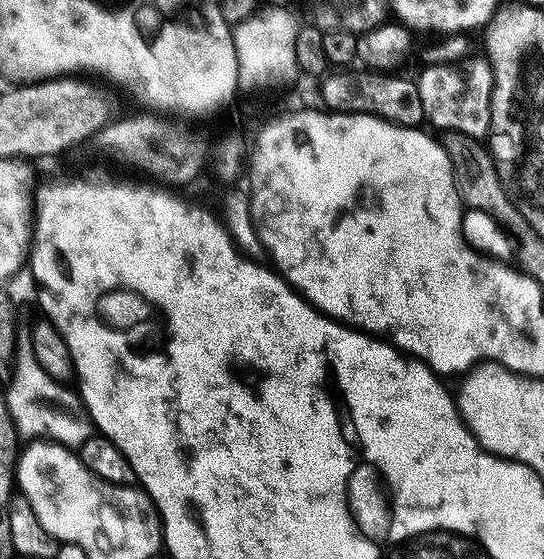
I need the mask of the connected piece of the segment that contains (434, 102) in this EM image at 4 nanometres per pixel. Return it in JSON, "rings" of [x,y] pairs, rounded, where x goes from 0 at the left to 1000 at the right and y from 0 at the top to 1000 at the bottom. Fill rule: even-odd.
{"rings":[[[868,100],[836,113],[790,114],[767,138],[770,174],[776,175],[783,218],[807,234],[847,236],[869,249],[890,250],[901,231],[901,170],[908,131],[893,104]]]}

